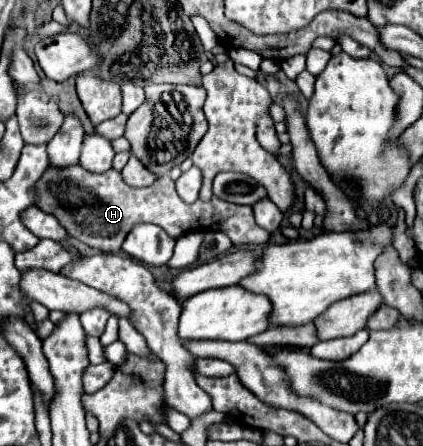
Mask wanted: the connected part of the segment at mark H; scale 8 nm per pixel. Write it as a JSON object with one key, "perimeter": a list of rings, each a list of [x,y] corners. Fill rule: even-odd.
{"perimeter":[[[81,165],[67,169],[47,169],[37,183],[39,207],[51,213],[67,229],[67,233],[81,243],[105,253],[117,253],[129,229],[137,223],[153,223],[163,227],[173,239],[193,231],[223,231],[233,245],[265,245],[269,233],[255,223],[253,209],[247,205],[233,205],[213,197],[209,203],[195,201],[187,205],[175,191],[175,181],[169,175],[157,177],[151,187],[133,189],[123,183],[121,173],[109,169],[107,173],[89,173]]]}

